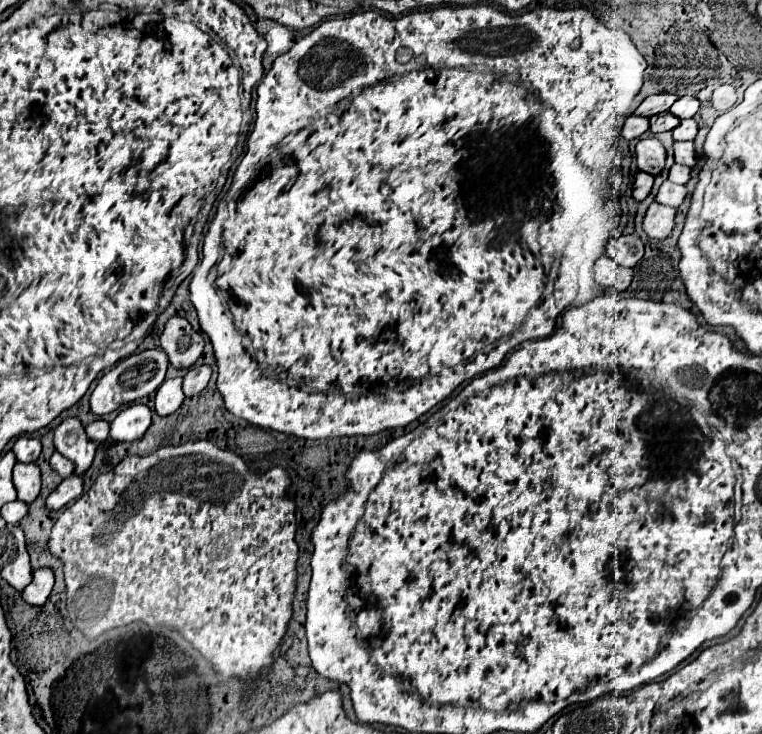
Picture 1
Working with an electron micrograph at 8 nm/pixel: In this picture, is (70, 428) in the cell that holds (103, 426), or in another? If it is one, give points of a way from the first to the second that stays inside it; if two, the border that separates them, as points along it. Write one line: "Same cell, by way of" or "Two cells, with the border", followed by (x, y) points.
Two cells, with the border (85, 427), (88, 438), (90, 440), (93, 440), (95, 443), (98, 443), (99, 445)

